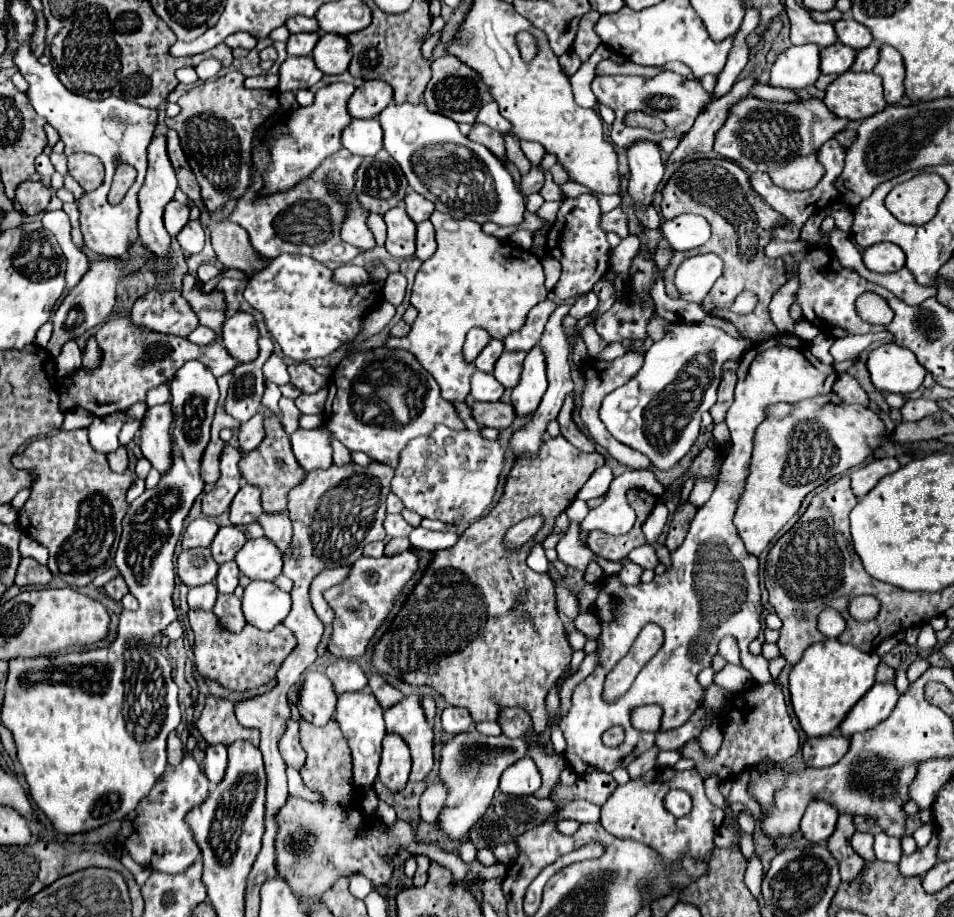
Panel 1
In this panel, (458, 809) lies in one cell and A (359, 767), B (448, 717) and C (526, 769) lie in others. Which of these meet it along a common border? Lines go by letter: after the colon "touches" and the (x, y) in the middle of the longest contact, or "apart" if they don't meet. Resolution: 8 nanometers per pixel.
A: apart
B: touches (461, 733)
C: touches (509, 767)

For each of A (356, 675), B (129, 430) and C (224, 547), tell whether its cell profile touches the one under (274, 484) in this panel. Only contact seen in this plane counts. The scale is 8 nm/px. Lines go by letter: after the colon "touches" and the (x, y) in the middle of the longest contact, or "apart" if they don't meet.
A: apart
B: apart
C: apart

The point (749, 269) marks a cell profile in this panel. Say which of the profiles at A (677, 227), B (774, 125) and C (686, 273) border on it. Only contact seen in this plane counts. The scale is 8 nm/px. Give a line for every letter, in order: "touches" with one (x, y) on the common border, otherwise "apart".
A: touches (709, 226)
B: touches (734, 163)
C: touches (720, 274)

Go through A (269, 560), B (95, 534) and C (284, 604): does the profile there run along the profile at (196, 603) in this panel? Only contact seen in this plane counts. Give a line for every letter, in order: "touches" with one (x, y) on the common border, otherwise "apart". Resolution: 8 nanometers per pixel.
A: apart
B: apart
C: apart

